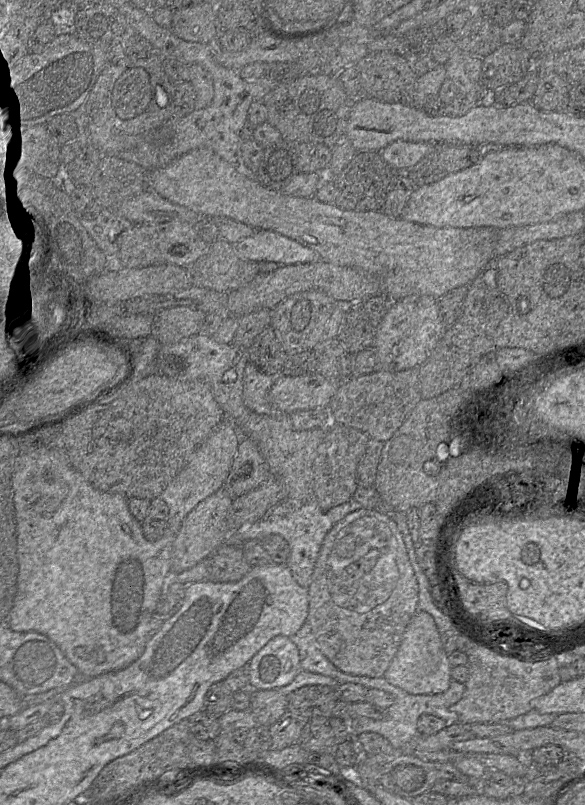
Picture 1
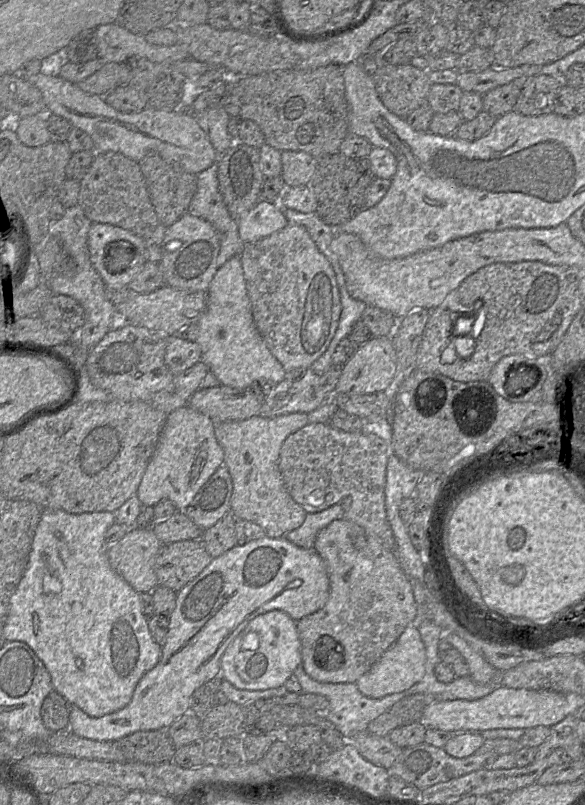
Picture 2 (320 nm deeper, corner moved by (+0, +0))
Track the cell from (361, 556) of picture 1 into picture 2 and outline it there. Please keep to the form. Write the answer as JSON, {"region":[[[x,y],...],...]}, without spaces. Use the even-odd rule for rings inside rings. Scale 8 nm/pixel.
{"region":[[[343,518],[333,520],[318,532],[313,549],[326,566],[330,591],[321,609],[296,621],[302,666],[318,682],[356,683],[414,621],[416,602],[412,586],[396,553],[383,547],[372,533],[352,521]]]}

